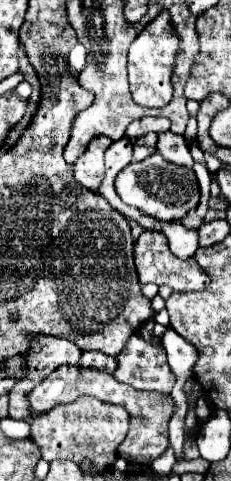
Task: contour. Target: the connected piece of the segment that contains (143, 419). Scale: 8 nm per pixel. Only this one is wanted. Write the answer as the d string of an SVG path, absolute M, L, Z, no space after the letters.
M59 366L55 372L51 372L43 382L39 382L31 392L29 392L29 410L35 416L47 414L51 408L61 406L61 404L71 404L79 396L93 396L99 398L101 402L109 404L121 404L129 414L131 414L131 430L127 438L119 446L119 456L125 458L129 464L151 464L155 458L159 458L167 450L167 424L169 418L173 416L173 400L169 396L157 394L157 392L147 392L147 396L139 396L139 390L131 388L129 384L121 384L113 378L109 372L99 372L99 370L79 370L77 366Z

